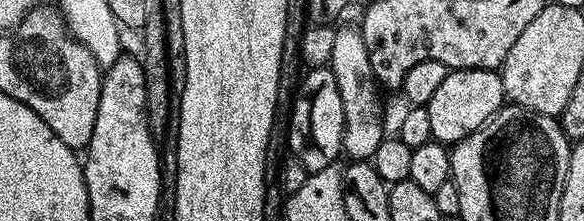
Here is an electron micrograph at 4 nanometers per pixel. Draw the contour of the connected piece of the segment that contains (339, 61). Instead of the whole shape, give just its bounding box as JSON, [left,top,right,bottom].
[329,24,383,161]

